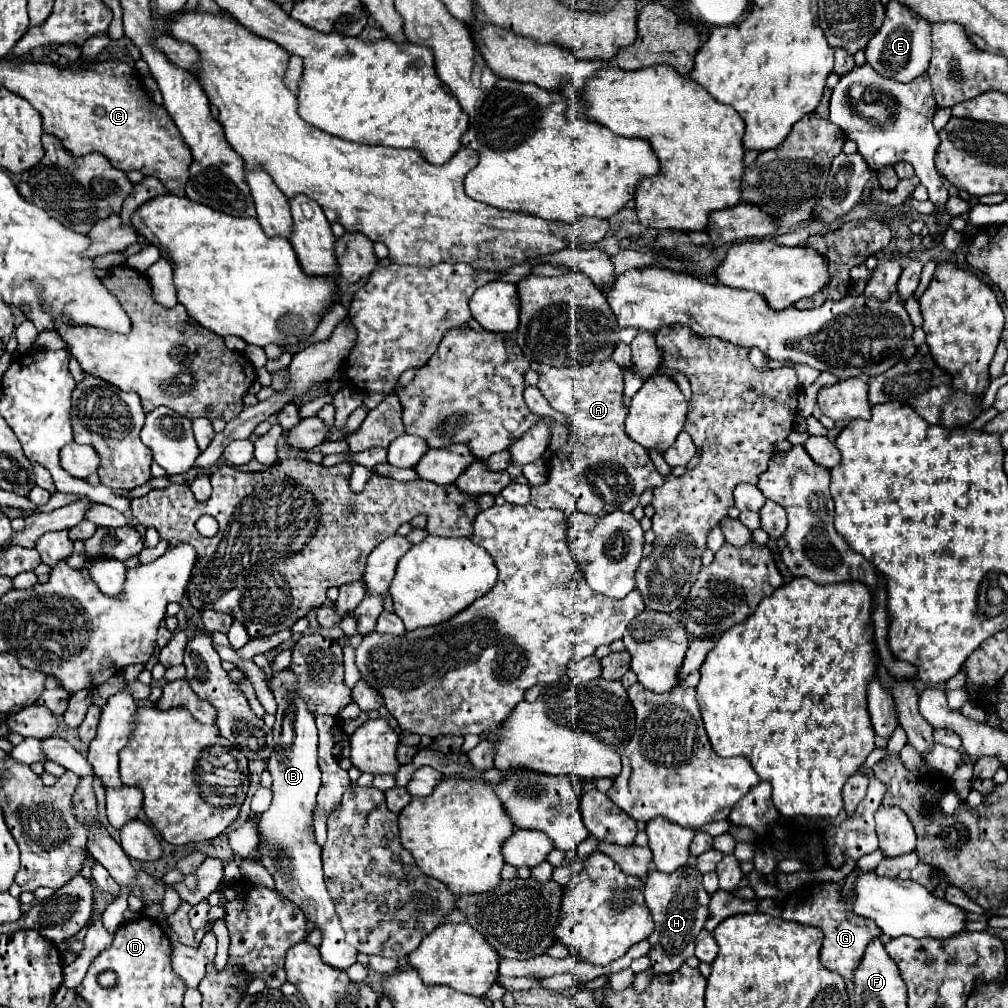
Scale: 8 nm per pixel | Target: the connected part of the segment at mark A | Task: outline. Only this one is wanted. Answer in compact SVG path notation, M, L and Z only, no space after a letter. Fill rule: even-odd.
M605 359L599 363L587 363L583 367L541 367L537 387L549 401L549 405L567 415L571 421L573 435L569 437L567 445L553 453L549 461L549 475L547 481L531 487L531 503L539 509L561 509L565 515L575 511L593 513L593 515L607 515L613 511L633 511L639 505L639 497L647 487L663 485L663 477L657 473L649 453L645 447L635 443L625 433L625 417L627 409L623 407L623 373L621 367L613 359Z

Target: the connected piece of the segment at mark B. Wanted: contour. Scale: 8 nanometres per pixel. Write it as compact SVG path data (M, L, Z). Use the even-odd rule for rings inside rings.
M291 669L273 671L269 685L277 701L277 721L273 725L275 751L267 761L273 777L273 803L259 821L261 831L261 863L275 879L277 891L301 907L305 917L321 929L321 959L335 969L349 969L357 961L357 951L345 941L345 931L335 913L333 899L327 893L321 867L321 847L315 843L311 829L311 813L315 809L315 795L321 787L321 771L317 767L317 727L315 717L297 695L297 675Z

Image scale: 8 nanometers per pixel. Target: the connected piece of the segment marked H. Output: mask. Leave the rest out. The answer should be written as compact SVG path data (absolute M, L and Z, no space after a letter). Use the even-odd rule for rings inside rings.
M695 863L679 867L679 871L673 873L649 871L645 879L645 901L651 909L655 931L649 937L651 965L645 971L635 974L633 978L632 985L637 993L642 993L649 987L654 975L679 969L681 963L685 963L685 959L693 955L695 937L707 921L707 891L703 887L703 875L695 867Z

